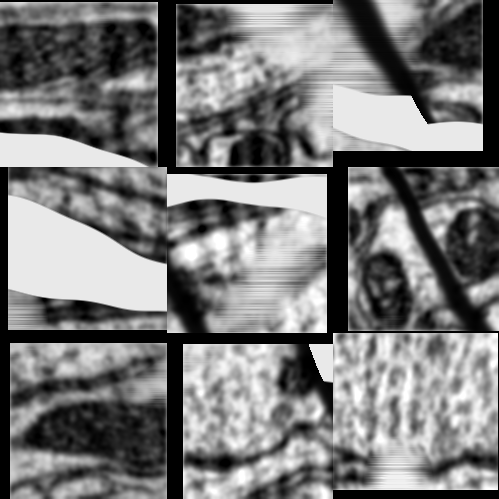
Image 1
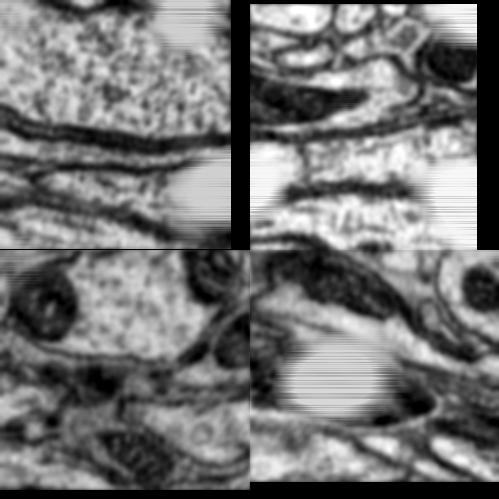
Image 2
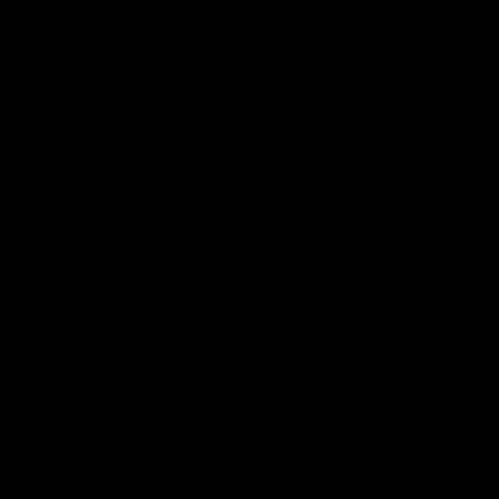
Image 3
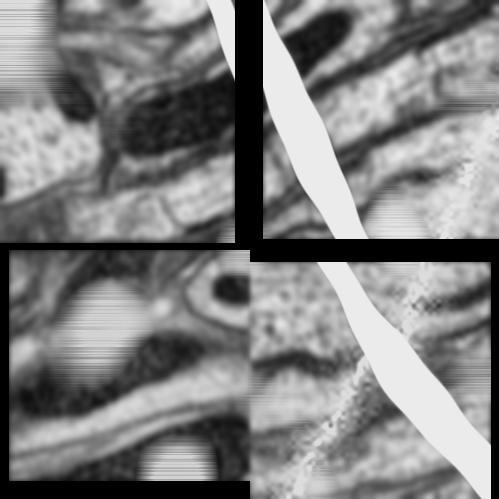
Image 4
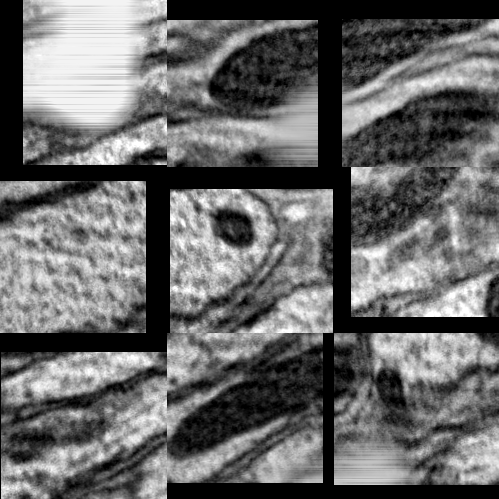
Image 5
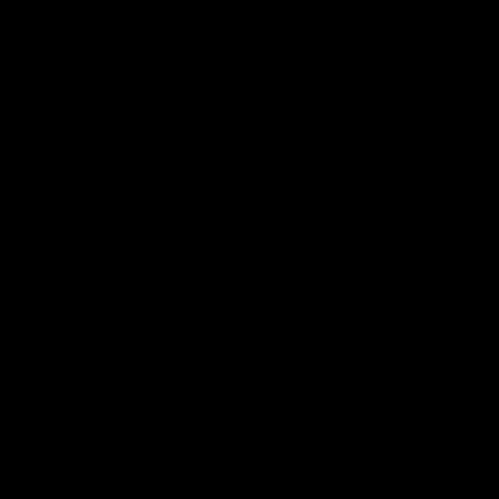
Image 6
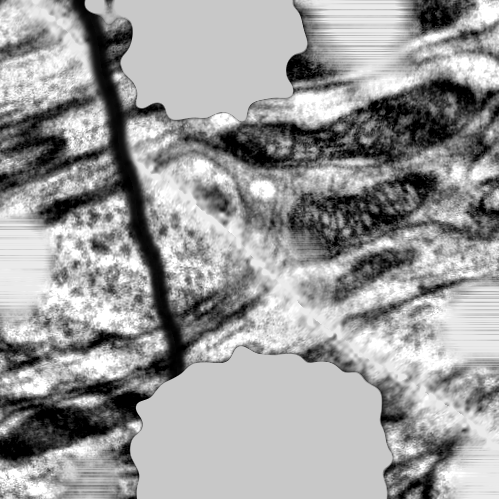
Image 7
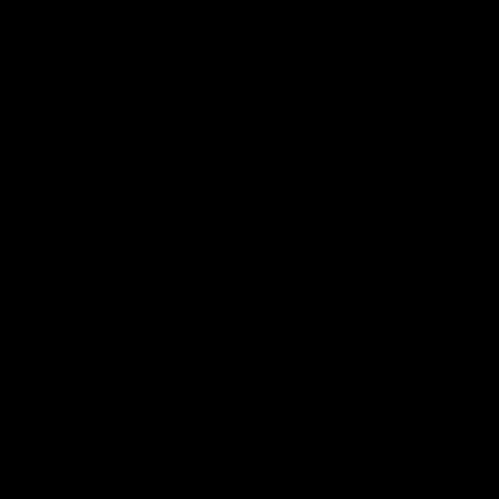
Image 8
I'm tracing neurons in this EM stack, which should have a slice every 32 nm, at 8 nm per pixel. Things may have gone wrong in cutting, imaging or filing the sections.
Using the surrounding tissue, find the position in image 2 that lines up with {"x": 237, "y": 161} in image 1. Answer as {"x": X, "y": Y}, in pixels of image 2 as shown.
{"x": 469, "y": 60}

